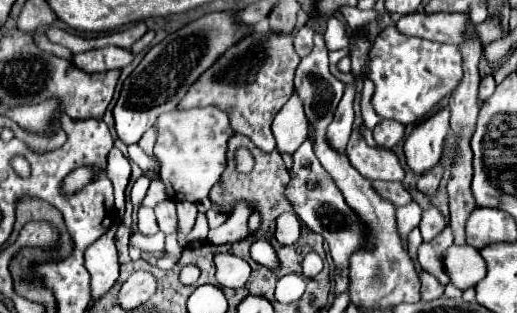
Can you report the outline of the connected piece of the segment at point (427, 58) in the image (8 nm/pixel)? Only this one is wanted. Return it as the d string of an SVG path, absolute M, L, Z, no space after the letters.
M395 26L385 28L377 36L371 48L369 70L371 80L375 82L373 108L381 118L399 120L403 124L419 122L431 116L433 108L455 90L463 76L461 54L457 46L403 36L395 30Z

